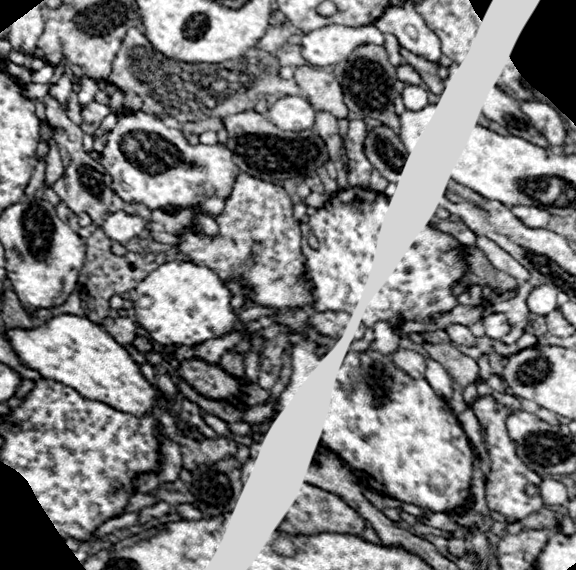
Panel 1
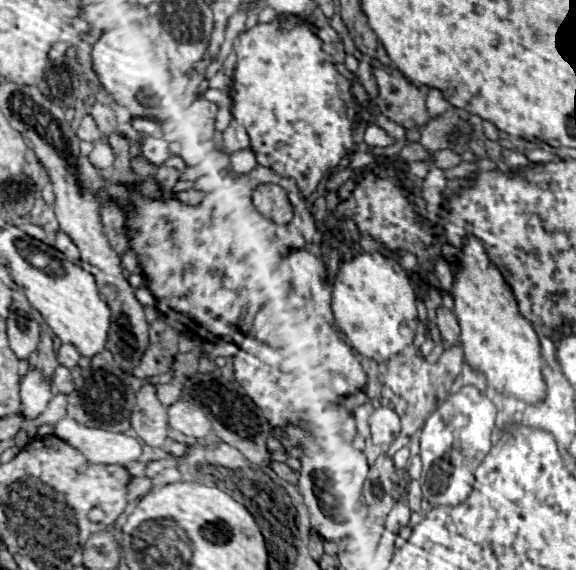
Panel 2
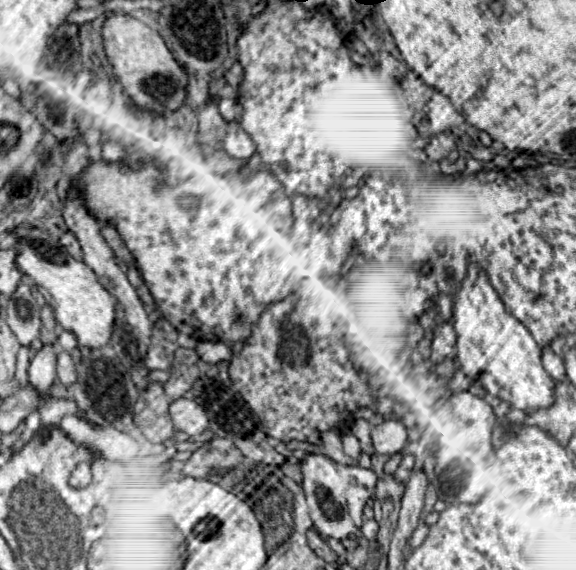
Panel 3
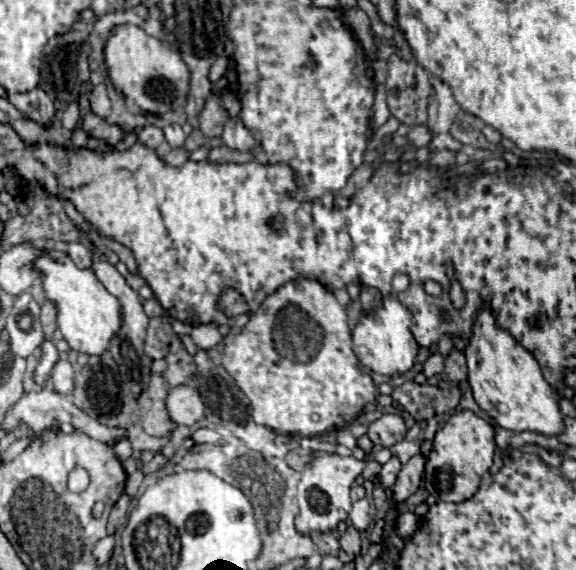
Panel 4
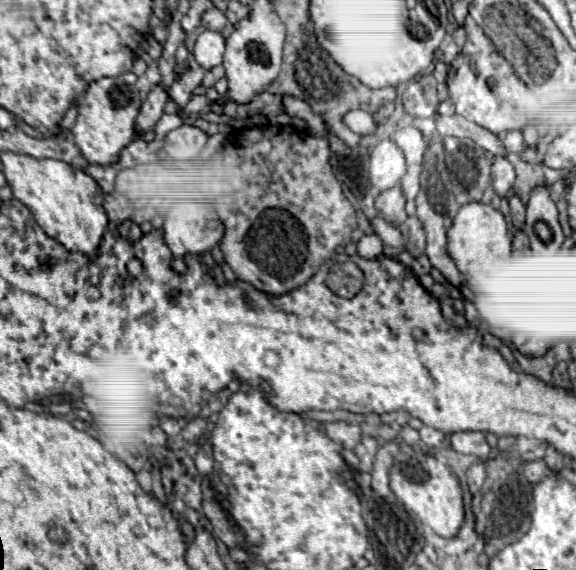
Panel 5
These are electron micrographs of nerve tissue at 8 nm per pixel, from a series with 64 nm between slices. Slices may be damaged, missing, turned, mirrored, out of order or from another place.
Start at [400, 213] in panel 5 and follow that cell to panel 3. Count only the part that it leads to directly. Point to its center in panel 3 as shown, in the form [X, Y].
[186, 370]

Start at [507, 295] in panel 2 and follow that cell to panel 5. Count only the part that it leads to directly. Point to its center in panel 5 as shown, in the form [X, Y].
[66, 201]

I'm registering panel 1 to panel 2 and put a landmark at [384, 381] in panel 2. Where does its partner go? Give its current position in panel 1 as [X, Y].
[142, 255]

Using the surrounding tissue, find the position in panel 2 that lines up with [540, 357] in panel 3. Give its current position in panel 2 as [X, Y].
[543, 356]

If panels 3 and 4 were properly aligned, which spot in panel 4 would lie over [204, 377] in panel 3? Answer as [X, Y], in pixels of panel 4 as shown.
[199, 362]

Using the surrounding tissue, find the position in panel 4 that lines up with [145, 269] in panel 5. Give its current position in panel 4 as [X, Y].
[430, 311]

